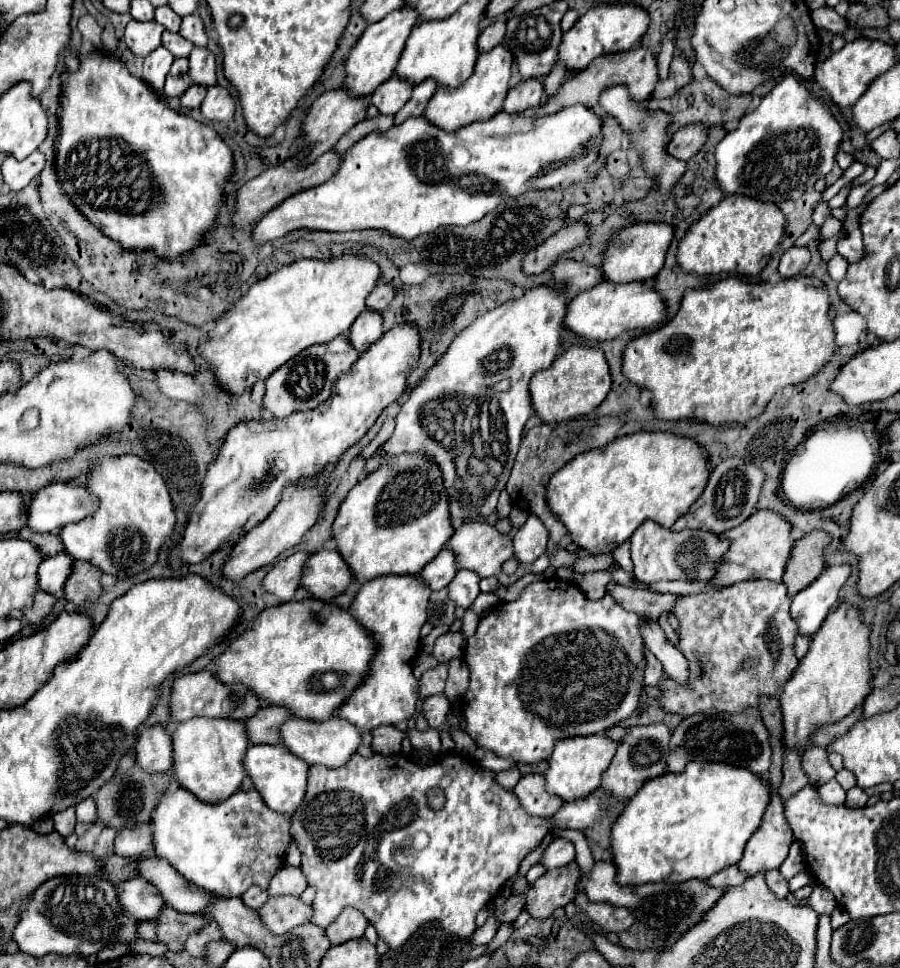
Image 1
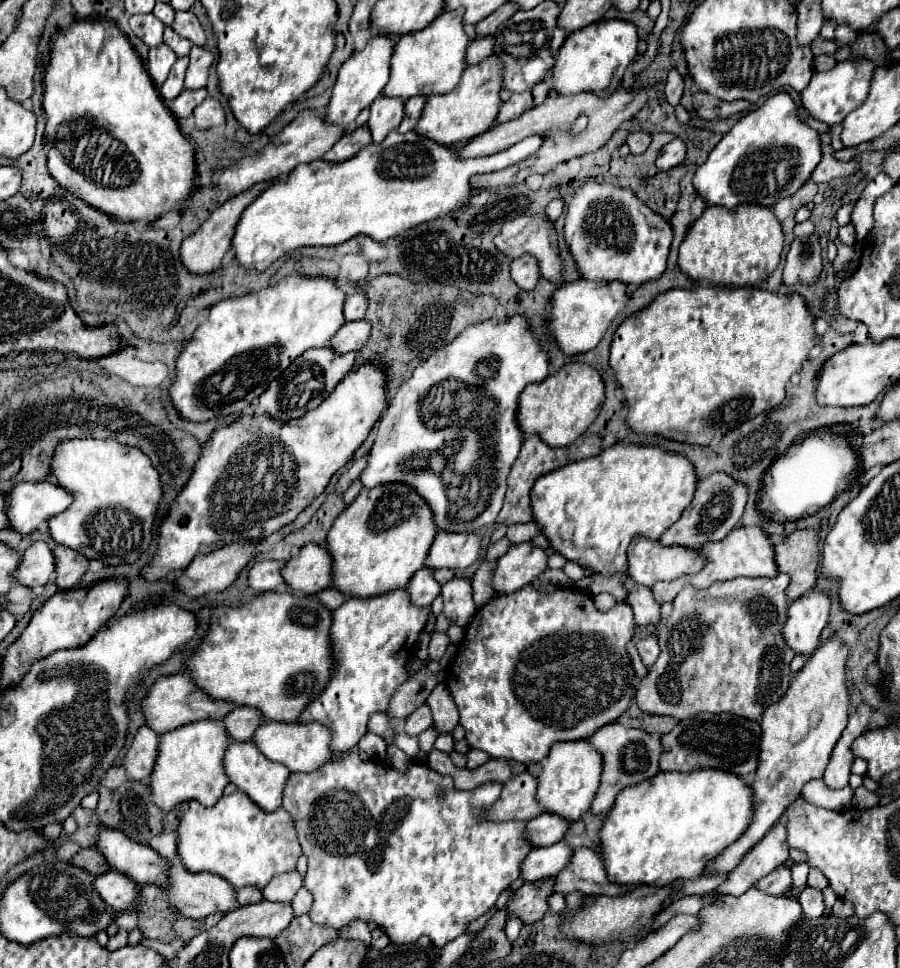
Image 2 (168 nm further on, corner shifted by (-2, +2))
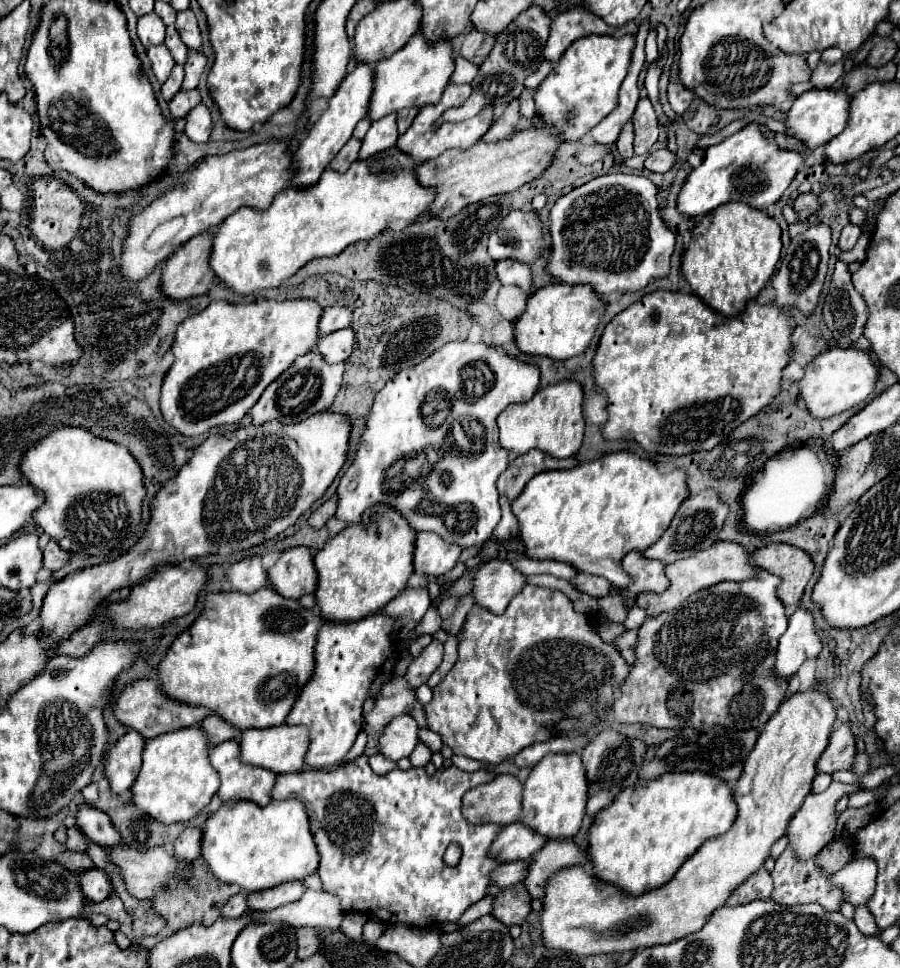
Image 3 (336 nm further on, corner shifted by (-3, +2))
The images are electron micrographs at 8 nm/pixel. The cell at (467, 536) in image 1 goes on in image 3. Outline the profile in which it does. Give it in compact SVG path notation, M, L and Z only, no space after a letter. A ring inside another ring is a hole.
M418 533L414 541L414 559L412 559L414 573L428 577L444 575L456 565L460 553L462 549L458 545L446 543L436 533Z

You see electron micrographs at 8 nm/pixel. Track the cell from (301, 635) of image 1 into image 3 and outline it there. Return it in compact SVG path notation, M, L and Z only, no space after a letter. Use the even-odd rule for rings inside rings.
M270 587L254 593L208 593L200 617L180 633L158 663L158 683L168 699L206 707L240 733L254 727L282 725L298 693L314 671L314 645L322 619L316 609L304 609L298 601L278 595Z

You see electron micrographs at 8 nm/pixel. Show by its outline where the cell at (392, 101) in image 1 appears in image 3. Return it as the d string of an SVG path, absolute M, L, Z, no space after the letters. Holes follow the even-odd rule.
M386 115L380 121L374 121L368 129L366 137L362 139L362 149L358 153L358 161L380 153L382 149L390 149L396 145L398 131L396 131L396 115Z

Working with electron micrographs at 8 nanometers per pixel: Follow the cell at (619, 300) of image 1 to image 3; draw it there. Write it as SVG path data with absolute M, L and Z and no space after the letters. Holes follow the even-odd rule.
M550 283L528 297L524 313L514 323L514 341L526 355L542 355L554 361L564 361L580 355L588 347L602 313L604 303L592 287Z

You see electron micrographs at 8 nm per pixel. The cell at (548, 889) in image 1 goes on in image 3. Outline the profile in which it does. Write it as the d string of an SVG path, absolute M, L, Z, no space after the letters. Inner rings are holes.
M522 883L502 889L492 901L492 915L504 925L522 925L530 913L530 895Z

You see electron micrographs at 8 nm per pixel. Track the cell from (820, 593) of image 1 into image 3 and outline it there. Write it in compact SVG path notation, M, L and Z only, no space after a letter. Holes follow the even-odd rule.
M798 609L790 617L786 633L780 637L774 675L780 679L790 679L806 659L818 657L820 651L822 643L814 627L814 617L806 609Z

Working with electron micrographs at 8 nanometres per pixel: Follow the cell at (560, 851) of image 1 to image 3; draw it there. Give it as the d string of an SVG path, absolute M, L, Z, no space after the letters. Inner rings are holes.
M512 861L512 863L500 863L498 869L492 873L490 883L498 885L498 887L510 887L522 881L522 877L526 877L526 863L528 861Z

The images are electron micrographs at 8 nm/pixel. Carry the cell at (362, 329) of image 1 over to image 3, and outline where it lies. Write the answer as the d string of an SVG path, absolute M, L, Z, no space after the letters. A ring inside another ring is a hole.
M352 329L334 331L326 337L322 337L322 341L318 341L318 353L328 363L346 361L352 353L352 347L354 347L354 331Z

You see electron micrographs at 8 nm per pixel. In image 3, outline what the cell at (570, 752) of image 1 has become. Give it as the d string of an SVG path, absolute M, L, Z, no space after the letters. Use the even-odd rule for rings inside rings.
M548 753L544 755L528 775L524 783L520 823L546 839L572 839L582 823L586 809L588 781L586 771L576 753Z

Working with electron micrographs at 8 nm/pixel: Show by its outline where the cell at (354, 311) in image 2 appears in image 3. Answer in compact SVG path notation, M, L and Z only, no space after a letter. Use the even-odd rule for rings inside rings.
M330 307L330 309L324 309L322 321L320 321L320 327L318 327L318 337L326 337L328 333L334 333L338 329L348 327L350 319L352 319L350 307Z

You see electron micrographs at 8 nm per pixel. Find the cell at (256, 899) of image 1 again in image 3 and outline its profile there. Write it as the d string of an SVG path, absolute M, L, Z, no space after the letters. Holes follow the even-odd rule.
M238 893L234 897L230 897L230 901L226 901L226 905L222 907L222 917L224 919L238 919L242 917L242 913L248 909L246 905L246 895Z

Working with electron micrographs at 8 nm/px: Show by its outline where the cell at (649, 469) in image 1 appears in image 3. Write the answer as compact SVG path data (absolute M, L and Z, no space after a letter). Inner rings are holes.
M630 451L610 453L602 459L582 463L566 471L546 471L532 477L518 499L512 503L512 513L520 525L520 539L530 559L554 559L572 565L580 573L602 575L614 587L626 587L630 577L624 573L620 561L630 551L644 551L656 543L672 523L678 507L688 497L686 477L680 469L660 471L656 463L640 459Z

